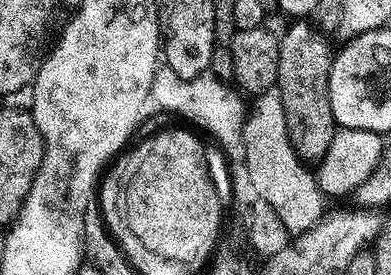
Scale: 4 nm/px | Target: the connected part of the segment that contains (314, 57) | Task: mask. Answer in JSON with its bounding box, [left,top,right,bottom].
[277,20,337,164]

